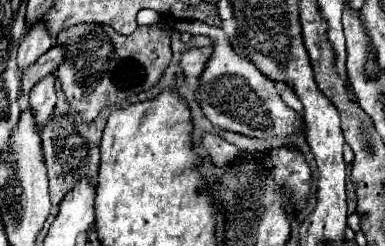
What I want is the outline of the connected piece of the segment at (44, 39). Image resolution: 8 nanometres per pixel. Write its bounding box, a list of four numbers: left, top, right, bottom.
[18,23,54,71]

